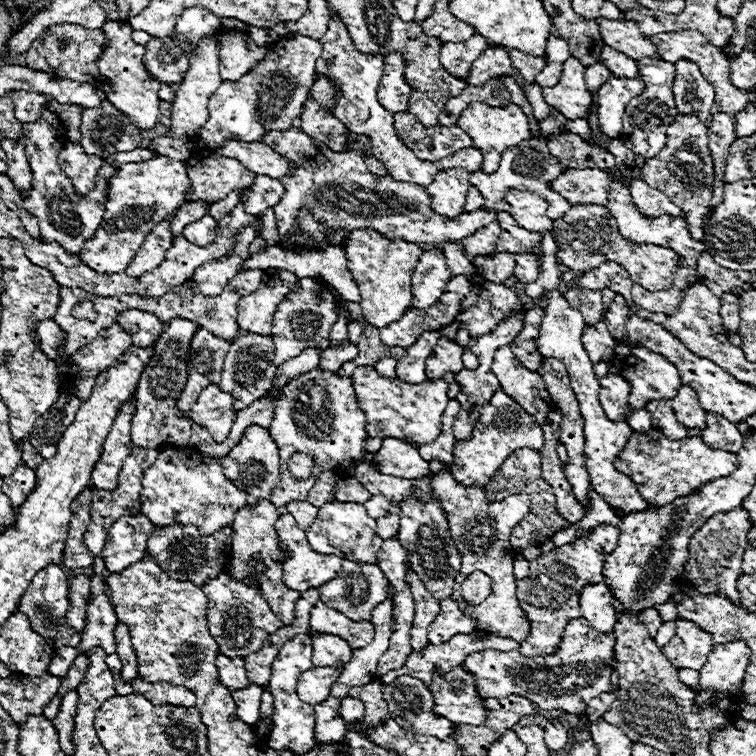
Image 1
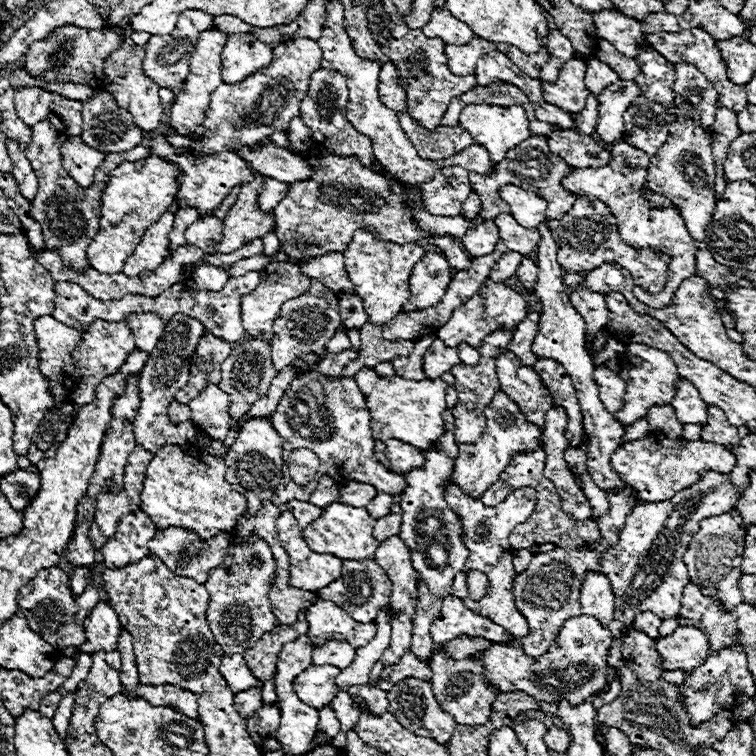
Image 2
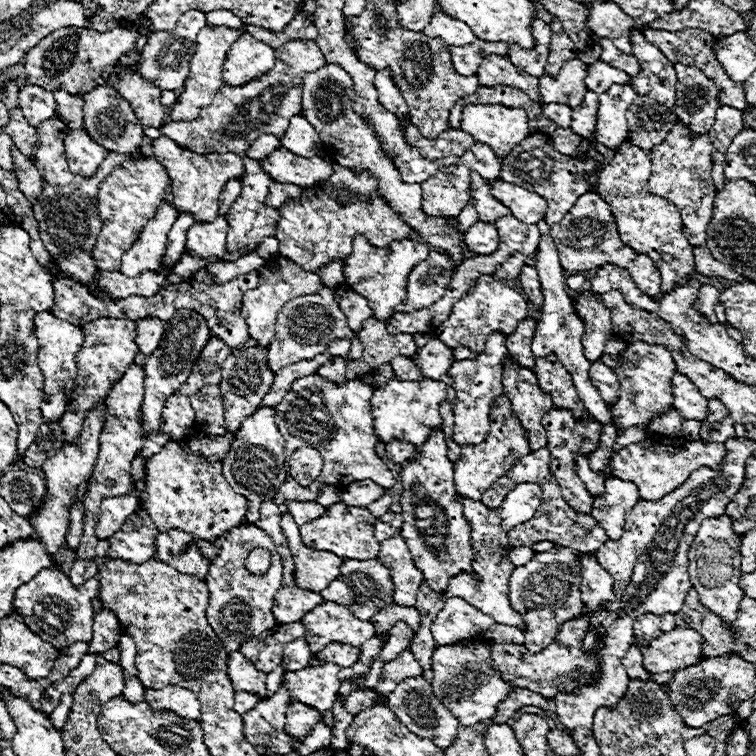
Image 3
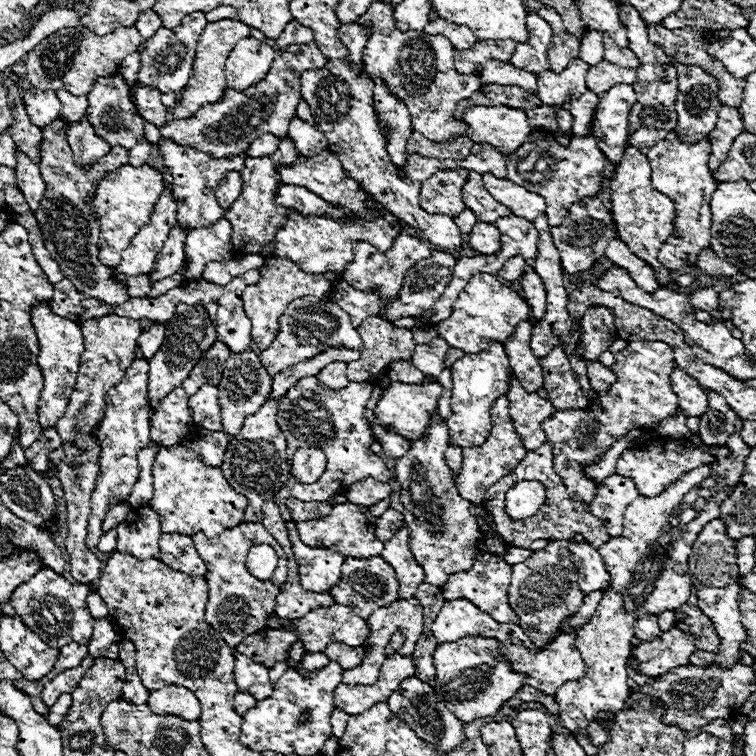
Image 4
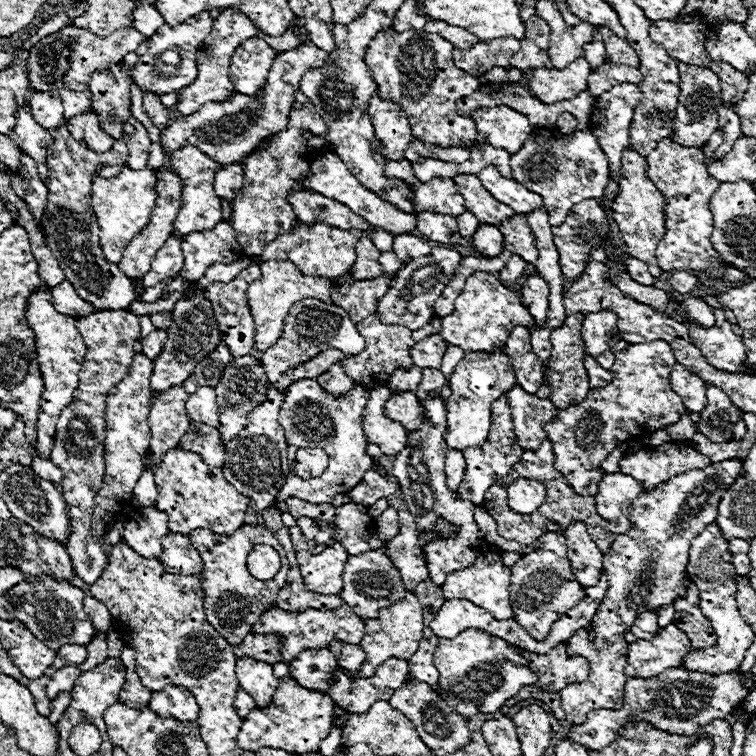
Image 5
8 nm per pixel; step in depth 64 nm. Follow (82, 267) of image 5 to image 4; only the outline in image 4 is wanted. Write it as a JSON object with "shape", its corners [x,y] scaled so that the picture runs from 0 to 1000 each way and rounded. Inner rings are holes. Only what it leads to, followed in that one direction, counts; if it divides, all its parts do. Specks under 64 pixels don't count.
{"shape":[[[74,156],[69,164],[58,167],[56,172],[56,190],[53,190],[53,228],[61,241],[58,265],[48,283],[48,291],[56,304],[58,325],[63,328],[66,339],[82,357],[82,365],[95,370],[111,392],[122,392],[138,402],[164,402],[169,392],[164,392],[164,378],[148,373],[148,362],[153,354],[143,354],[130,344],[130,312],[132,312],[132,294],[127,278],[122,275],[122,259],[127,257],[127,246],[135,238],[138,228],[148,228],[156,220],[167,217],[169,206],[167,198],[153,193],[148,196],[122,225],[106,225],[98,220],[95,198],[87,188],[87,164]]]}

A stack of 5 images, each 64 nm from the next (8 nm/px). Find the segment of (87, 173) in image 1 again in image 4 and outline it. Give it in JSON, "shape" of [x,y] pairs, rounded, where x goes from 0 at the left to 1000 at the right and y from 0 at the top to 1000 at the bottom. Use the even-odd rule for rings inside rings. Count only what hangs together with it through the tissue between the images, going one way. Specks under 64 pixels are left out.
{"shape":[[[114,156],[106,164],[95,164],[87,169],[87,183],[98,204],[101,220],[122,220],[135,206],[146,201],[146,190],[138,190],[124,175],[122,167],[114,161]]]}

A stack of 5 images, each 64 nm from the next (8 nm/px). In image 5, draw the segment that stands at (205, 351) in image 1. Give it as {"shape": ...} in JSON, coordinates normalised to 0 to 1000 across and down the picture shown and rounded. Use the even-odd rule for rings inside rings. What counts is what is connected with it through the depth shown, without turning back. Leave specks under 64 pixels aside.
{"shape":[[[291,452],[254,492],[254,497],[249,497],[249,503],[243,503],[243,516],[249,521],[259,519],[259,513],[265,511],[286,511],[288,503],[294,500],[294,492],[296,492],[296,484],[302,481],[302,476],[307,474],[302,458],[296,452]]]}

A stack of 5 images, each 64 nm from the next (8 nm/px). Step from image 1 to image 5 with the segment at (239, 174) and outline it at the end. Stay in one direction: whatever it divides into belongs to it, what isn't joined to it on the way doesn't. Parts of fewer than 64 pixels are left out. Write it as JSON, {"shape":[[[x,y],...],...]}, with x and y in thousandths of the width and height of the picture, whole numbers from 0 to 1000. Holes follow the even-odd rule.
{"shape":[[[243,193],[238,198],[222,201],[222,212],[225,212],[225,222],[241,238],[241,270],[230,296],[230,307],[238,307],[238,312],[246,312],[249,307],[283,302],[294,291],[294,272],[288,259],[283,257],[283,235],[286,235],[286,228],[294,222],[294,217],[275,209],[270,201],[265,201],[257,193]]]}

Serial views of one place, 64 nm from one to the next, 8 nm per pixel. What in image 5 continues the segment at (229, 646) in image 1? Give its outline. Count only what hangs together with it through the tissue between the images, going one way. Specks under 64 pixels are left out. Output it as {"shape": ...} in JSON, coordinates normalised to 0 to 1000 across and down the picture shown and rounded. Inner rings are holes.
{"shape":[[[320,693],[310,706],[296,706],[286,709],[270,698],[262,698],[259,704],[249,706],[257,725],[265,730],[267,743],[270,743],[270,757],[267,757],[267,772],[270,772],[270,807],[272,807],[272,820],[302,847],[302,852],[312,854],[320,849],[325,839],[333,836],[333,828],[344,820],[344,815],[362,802],[365,786],[373,780],[378,772],[378,759],[381,751],[370,751],[368,759],[360,767],[339,767],[328,751],[325,751],[325,735],[339,720],[354,720],[360,722],[373,738],[378,735],[362,706],[349,696],[349,693]]]}

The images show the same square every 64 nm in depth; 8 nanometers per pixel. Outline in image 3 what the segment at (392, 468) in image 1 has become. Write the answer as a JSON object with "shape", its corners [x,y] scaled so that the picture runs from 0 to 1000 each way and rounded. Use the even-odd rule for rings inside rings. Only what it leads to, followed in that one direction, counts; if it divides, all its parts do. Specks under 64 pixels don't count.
{"shape":[[[516,582],[511,587],[511,603],[521,614],[534,614],[537,608],[548,608],[550,603],[550,590],[548,587],[534,587],[529,582]]]}

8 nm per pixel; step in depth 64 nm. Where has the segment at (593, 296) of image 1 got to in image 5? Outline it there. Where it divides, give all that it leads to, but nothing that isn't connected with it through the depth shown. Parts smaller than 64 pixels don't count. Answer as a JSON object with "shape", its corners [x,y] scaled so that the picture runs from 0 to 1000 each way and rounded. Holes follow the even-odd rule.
{"shape":[[[807,410],[780,413],[770,423],[770,450],[775,455],[775,468],[783,474],[791,474],[796,466],[804,466],[817,450],[817,434],[815,434],[815,415]]]}

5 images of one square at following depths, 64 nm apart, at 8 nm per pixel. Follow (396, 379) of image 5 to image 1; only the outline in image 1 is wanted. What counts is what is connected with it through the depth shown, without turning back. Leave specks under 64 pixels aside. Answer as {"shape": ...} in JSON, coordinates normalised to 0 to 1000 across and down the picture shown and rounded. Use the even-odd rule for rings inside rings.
{"shape":[[[582,437],[561,439],[561,442],[550,450],[550,455],[545,455],[545,458],[540,460],[540,468],[526,476],[524,492],[526,492],[526,500],[529,500],[529,503],[534,503],[534,505],[540,505],[540,508],[556,508],[556,505],[563,505],[563,503],[566,503],[566,500],[563,500],[563,492],[561,492],[563,476],[566,476],[566,471],[569,471],[571,460],[579,455],[582,444],[585,444]]]}

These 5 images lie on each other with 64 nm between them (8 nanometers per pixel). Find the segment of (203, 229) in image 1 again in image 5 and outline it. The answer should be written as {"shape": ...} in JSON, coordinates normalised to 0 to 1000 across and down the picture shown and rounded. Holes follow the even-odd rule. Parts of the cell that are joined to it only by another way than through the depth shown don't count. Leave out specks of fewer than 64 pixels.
{"shape":[[[291,294],[275,307],[251,307],[241,323],[243,354],[235,360],[241,368],[259,373],[283,349],[304,349],[323,341],[312,323],[312,310],[304,294]]]}

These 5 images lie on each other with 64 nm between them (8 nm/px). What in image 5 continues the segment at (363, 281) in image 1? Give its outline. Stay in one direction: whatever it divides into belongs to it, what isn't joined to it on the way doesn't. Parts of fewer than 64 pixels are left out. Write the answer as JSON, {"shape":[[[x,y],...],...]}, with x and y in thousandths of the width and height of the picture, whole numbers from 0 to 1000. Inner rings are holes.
{"shape":[[[526,310],[521,312],[521,328],[519,333],[524,336],[524,341],[532,349],[540,349],[545,341],[556,341],[556,339],[566,339],[571,333],[566,317],[545,312],[545,310]],[[476,315],[476,320],[471,323],[471,347],[460,357],[460,362],[468,370],[495,370],[500,365],[508,365],[508,357],[500,347],[500,339],[503,339],[503,333],[492,323],[492,317]]]}

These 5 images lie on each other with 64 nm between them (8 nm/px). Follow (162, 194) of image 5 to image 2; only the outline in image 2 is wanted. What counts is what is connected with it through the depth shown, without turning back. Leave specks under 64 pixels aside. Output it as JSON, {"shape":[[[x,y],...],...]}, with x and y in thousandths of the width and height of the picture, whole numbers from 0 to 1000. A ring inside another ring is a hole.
{"shape":[[[220,280],[196,307],[190,310],[190,317],[180,325],[180,333],[167,344],[161,362],[167,365],[185,365],[188,360],[201,360],[206,357],[217,341],[225,336],[222,328],[222,310],[228,304],[230,283]]]}

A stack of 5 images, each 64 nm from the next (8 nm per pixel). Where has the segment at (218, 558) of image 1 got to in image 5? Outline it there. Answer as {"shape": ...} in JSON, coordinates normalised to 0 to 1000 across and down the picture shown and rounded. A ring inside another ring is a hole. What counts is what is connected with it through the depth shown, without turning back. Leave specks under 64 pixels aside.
{"shape":[[[222,706],[214,717],[214,733],[209,741],[222,751],[222,757],[238,759],[265,759],[270,754],[270,743],[262,728],[254,722],[251,712],[243,706]]]}

